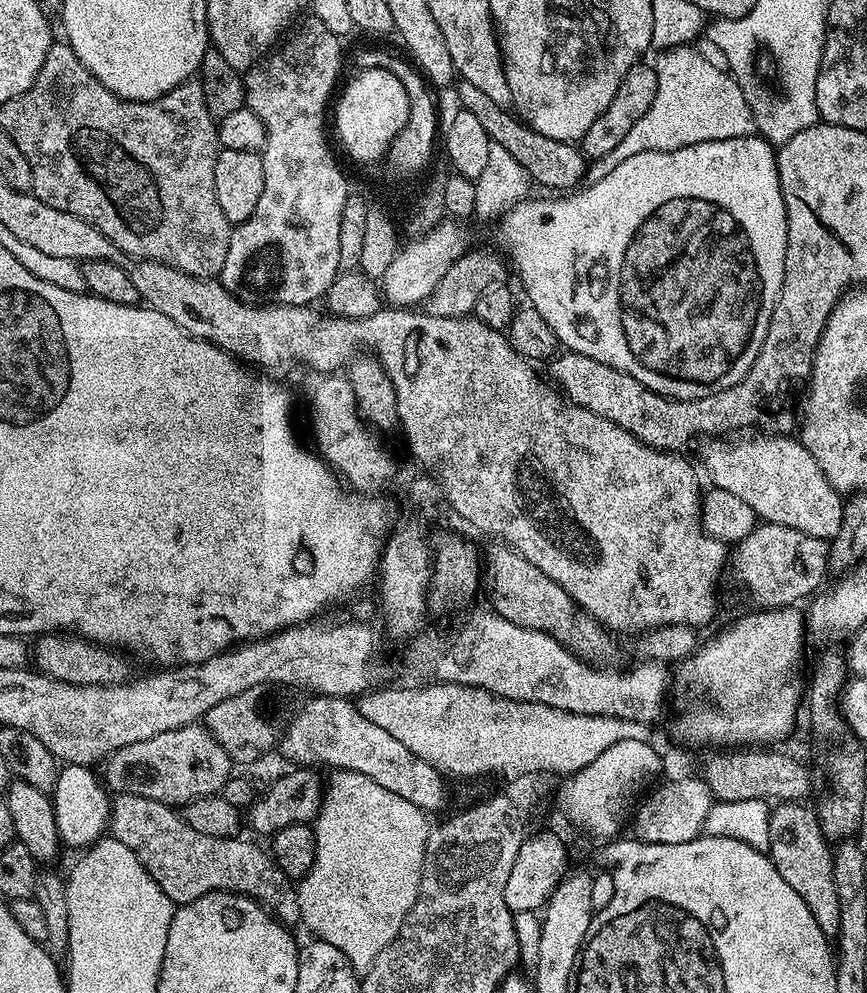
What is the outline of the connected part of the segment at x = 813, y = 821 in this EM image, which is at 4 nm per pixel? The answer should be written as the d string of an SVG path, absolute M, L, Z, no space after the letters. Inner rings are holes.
M780 802L770 814L770 842L768 857L774 862L778 874L786 878L790 887L798 893L798 898L810 906L818 930L829 938L838 934L838 886L834 886L833 845L822 834L816 808L807 808L804 802Z

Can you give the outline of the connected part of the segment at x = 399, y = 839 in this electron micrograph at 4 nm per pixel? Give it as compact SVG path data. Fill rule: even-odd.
M336 770L331 775L332 777L327 777L324 800L320 804L320 812L314 821L316 834L314 866L310 866L310 870L305 874L303 880L299 881L296 897L303 927L308 927L315 939L330 942L330 946L338 946L338 950L342 950L342 954L346 954L346 958L350 958L350 962L355 968L366 970L372 965L374 958L378 958L378 954L382 954L382 950L386 950L386 946L390 946L390 942L394 942L398 930L402 930L402 922L406 918L406 914L410 914L410 910L418 898L418 886L422 882L424 851L430 831L429 817L418 806L414 806L414 802L406 802L406 798L398 798L398 794L390 794L390 790L386 790L386 786L378 786L378 782L374 782L362 774Z

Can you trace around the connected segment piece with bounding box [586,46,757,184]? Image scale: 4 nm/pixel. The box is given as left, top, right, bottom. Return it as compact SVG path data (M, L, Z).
M692 46L665 48L659 54L661 56L654 60L658 74L658 94L654 94L654 103L626 133L626 138L610 150L610 154L589 163L586 173L588 184L602 182L610 170L626 162L626 158L634 158L634 154L669 152L698 142L742 138L757 131L749 97L744 97L745 89L731 72L716 69Z

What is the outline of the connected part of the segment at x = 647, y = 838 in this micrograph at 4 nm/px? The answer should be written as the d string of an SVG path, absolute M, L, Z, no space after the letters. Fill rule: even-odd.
M669 779L664 782L668 784L662 785L661 788L653 787L643 797L642 803L634 812L635 839L647 844L681 844L697 839L704 832L706 814L710 814L714 801L704 779L692 779Z

